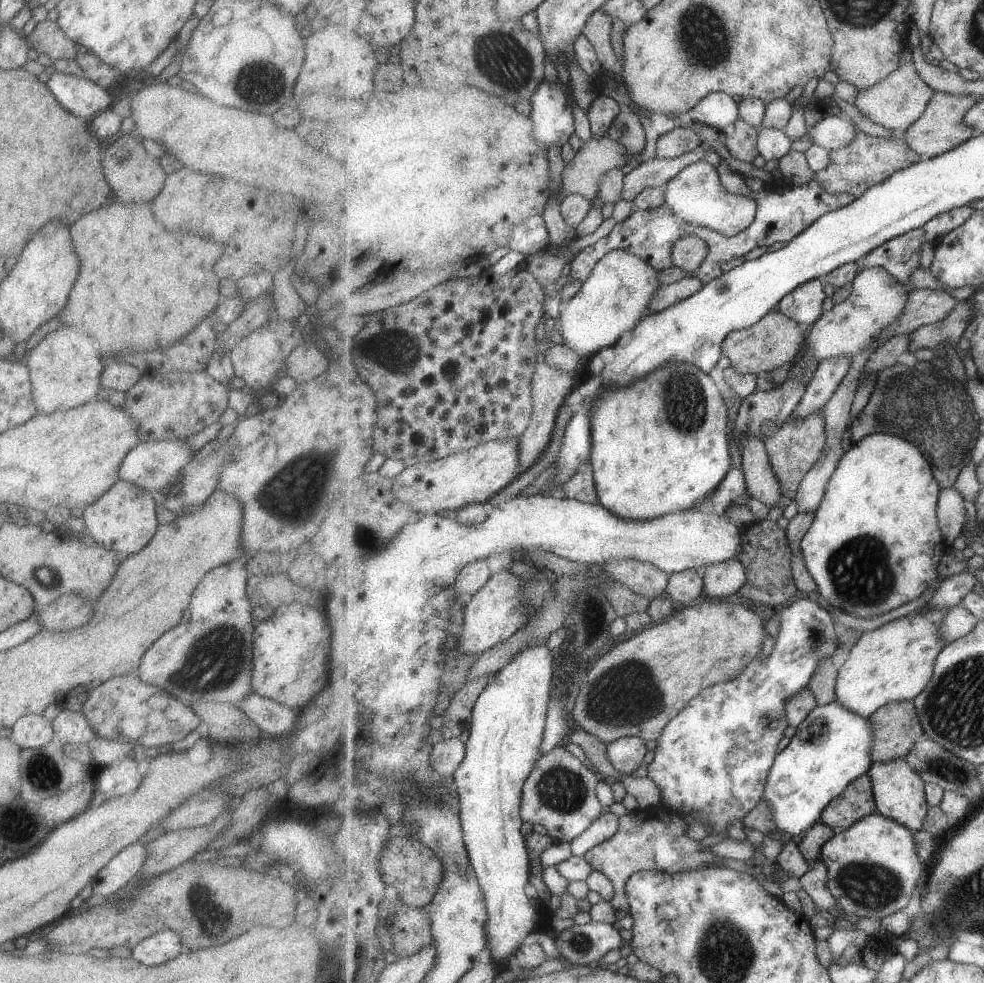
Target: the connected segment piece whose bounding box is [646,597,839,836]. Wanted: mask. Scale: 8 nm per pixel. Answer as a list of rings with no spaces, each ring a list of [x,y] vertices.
[[[808,597],[801,598],[786,608],[781,609],[778,614],[778,633],[776,638],[774,638],[774,647],[769,656],[767,656],[767,658],[763,658],[761,655],[757,656],[757,658],[743,670],[743,674],[741,674],[737,680],[725,682],[725,684],[715,684],[715,686],[703,690],[699,696],[695,696],[689,703],[689,706],[667,724],[667,728],[665,728],[663,734],[658,739],[654,759],[652,760],[652,763],[649,763],[648,766],[646,766],[646,776],[651,780],[654,780],[655,784],[659,786],[665,806],[674,809],[682,816],[687,816],[687,814],[689,814],[689,816],[693,816],[695,820],[707,822],[707,824],[713,828],[713,833],[719,834],[719,836],[727,835],[727,828],[731,826],[731,822],[744,819],[750,814],[755,806],[758,806],[758,804],[761,803],[763,795],[765,794],[771,768],[774,767],[775,759],[778,758],[779,742],[783,740],[785,730],[787,730],[787,726],[789,726],[787,710],[785,710],[787,702],[789,702],[795,694],[799,694],[801,690],[805,690],[805,688],[809,687],[811,678],[813,677],[815,670],[817,670],[817,666],[819,666],[825,658],[831,658],[831,656],[837,652],[837,648],[839,648],[839,634],[835,632],[837,625],[833,624],[833,616],[831,616],[826,608],[823,608],[817,600],[811,600],[811,598]]]

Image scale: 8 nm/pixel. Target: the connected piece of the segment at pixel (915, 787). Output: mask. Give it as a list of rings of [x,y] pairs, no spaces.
[[[905,757],[893,761],[873,763],[868,773],[874,784],[876,812],[897,820],[899,824],[907,826],[914,832],[921,831],[931,807],[926,794],[927,782],[923,780],[923,776],[907,762]]]

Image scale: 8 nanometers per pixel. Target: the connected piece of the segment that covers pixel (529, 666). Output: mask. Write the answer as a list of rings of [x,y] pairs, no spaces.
[[[537,644],[523,652],[519,652],[513,662],[505,668],[493,673],[485,692],[481,693],[475,705],[472,716],[470,735],[466,741],[465,758],[452,774],[455,790],[459,798],[459,809],[462,810],[462,823],[465,830],[465,842],[471,866],[475,868],[487,906],[487,958],[497,962],[511,962],[515,952],[524,943],[528,943],[529,936],[537,931],[539,914],[531,906],[533,892],[531,891],[531,857],[521,826],[522,795],[524,784],[541,756],[541,747],[546,731],[547,715],[551,696],[551,684],[555,670],[555,658],[551,654],[548,644]]]

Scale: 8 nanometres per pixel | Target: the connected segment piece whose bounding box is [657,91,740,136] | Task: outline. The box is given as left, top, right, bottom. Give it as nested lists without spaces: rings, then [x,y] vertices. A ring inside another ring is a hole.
[[[727,92],[711,93],[693,110],[685,114],[662,114],[657,116],[657,136],[667,134],[677,127],[690,128],[695,124],[709,125],[718,132],[730,131],[740,118],[739,103]]]

